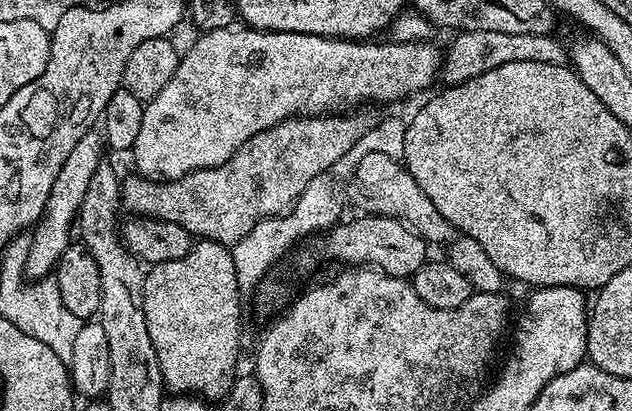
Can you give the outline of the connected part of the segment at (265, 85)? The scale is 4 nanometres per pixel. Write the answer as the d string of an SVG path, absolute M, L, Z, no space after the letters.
M230 26L227 28L216 28L210 32L201 32L198 35L198 40L190 46L189 49L184 49L179 66L175 70L175 74L171 74L171 82L167 82L167 86L163 86L163 90L159 90L159 94L155 94L153 100L148 101L145 104L145 109L143 110L143 126L139 130L139 138L135 138L135 146L131 149L131 157L137 163L136 171L142 176L147 176L155 180L178 180L181 176L186 176L192 172L198 172L200 168L214 168L219 166L223 162L227 162L230 158L236 154L239 150L239 146L243 146L251 138L255 138L261 132L266 132L267 129L275 127L277 124L281 124L284 120L292 120L294 118L308 118L310 116L324 116L326 114L345 114L353 108L356 104L393 104L396 100L405 100L408 96L413 96L416 92L421 92L433 79L438 79L439 73L441 71L441 66L443 63L443 52L439 47L436 48L433 44L428 44L425 40L405 40L402 44L373 44L377 42L362 42L361 40L346 40L344 38L326 38L323 36L312 36L311 34L303 34L302 32L263 32L256 28L251 28L248 26Z

